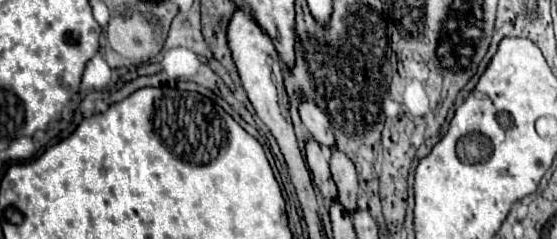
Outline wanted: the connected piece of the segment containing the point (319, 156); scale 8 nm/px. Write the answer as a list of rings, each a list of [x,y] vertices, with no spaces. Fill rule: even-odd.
[[[308,141],[306,143],[306,157],[308,157],[308,165],[310,165],[312,177],[320,189],[320,193],[328,199],[336,197],[336,185],[332,181],[330,165],[328,165],[330,151],[326,151],[326,147],[318,147],[318,143],[314,143],[314,141]]]

